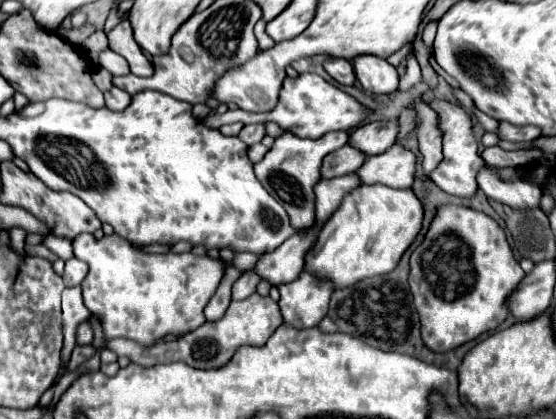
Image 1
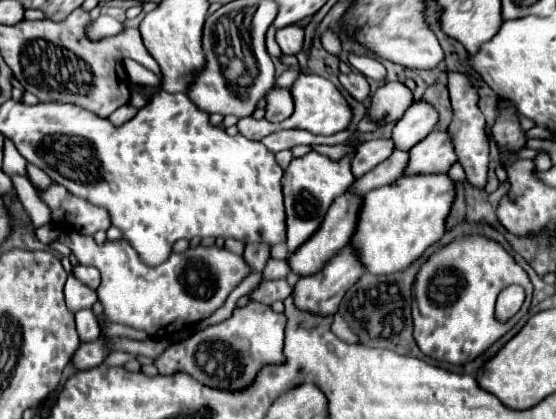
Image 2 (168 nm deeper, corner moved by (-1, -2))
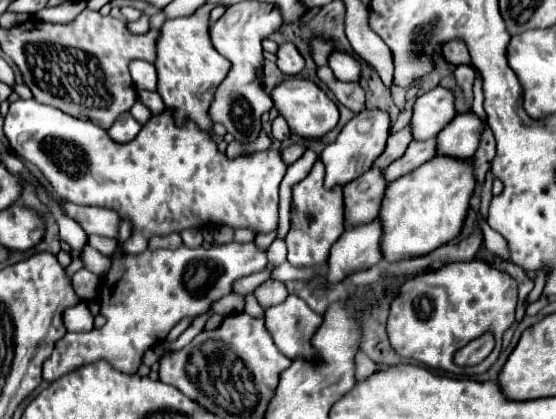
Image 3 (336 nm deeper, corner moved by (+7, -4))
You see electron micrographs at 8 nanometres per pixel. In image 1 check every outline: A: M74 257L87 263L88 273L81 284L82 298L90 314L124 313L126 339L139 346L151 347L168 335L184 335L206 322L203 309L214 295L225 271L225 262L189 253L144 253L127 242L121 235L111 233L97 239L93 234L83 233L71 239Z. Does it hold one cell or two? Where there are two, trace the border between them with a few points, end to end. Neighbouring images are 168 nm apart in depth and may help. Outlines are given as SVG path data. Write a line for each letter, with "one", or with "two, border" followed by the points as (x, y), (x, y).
A: one

